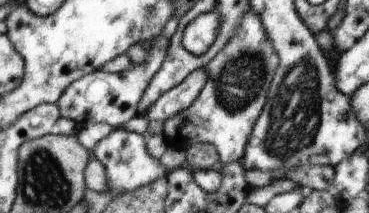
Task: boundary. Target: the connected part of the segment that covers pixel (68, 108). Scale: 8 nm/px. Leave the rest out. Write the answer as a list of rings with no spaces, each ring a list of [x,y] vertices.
[[[157,35],[151,39],[151,47],[139,65],[132,64],[128,69],[119,72],[94,71],[87,76],[81,77],[71,84],[60,99],[56,102],[58,115],[73,121],[76,129],[96,122],[104,122],[109,126],[119,126],[136,116],[138,104],[146,91],[149,81],[160,69],[161,63],[167,54],[170,41],[163,35]]]

